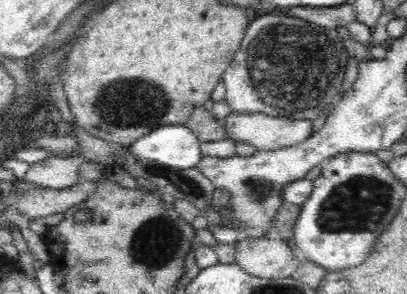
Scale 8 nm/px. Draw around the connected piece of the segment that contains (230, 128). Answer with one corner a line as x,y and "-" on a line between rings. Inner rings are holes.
231,112
223,126
227,139
249,144
259,152
273,152
301,144
312,133
312,122
309,120
291,120
257,112

